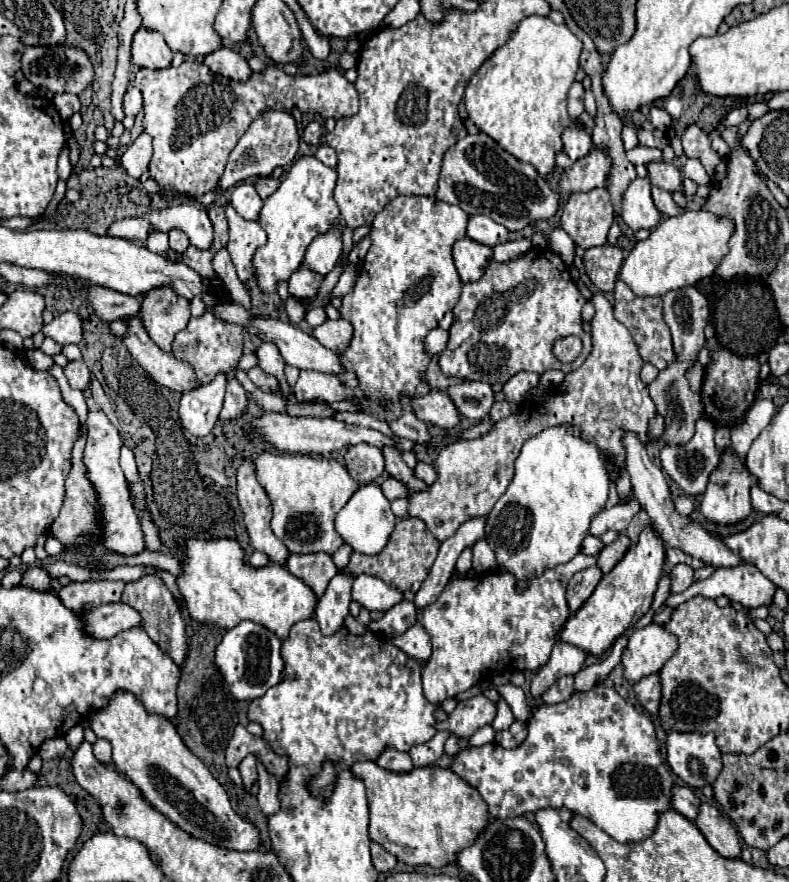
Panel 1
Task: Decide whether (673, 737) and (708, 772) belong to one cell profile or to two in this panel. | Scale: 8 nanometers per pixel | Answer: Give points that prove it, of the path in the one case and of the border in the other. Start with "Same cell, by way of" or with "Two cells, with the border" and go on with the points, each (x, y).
Same cell, by way of (707, 760)

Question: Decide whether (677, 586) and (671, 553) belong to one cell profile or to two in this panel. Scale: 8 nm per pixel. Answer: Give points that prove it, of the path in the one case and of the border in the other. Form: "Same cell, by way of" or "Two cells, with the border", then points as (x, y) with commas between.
Two cells, with the border (669, 573), (671, 572), (671, 569), (674, 566), (676, 566), (676, 564), (684, 563), (689, 564), (691, 567), (695, 566)

